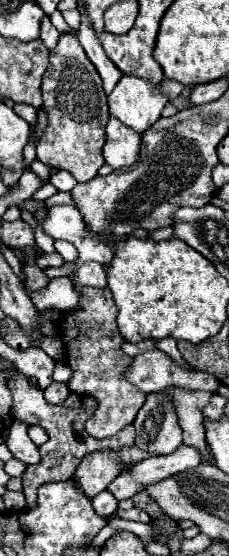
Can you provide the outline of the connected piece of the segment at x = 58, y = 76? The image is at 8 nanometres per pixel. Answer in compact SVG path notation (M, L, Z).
M60 36L56 50L50 52L50 66L42 78L42 98L44 108L48 108L50 124L36 146L38 160L46 166L70 172L78 182L92 180L104 164L102 146L106 140L108 96L104 94L102 78L94 70L76 36Z

